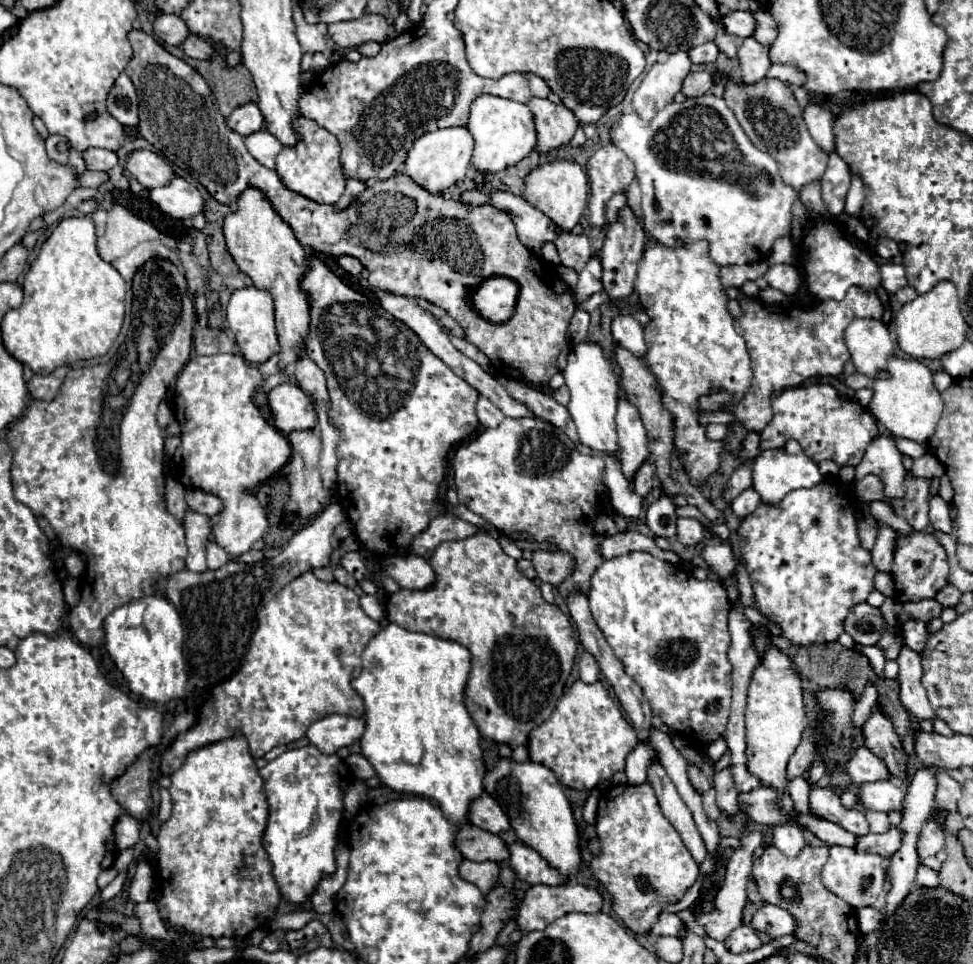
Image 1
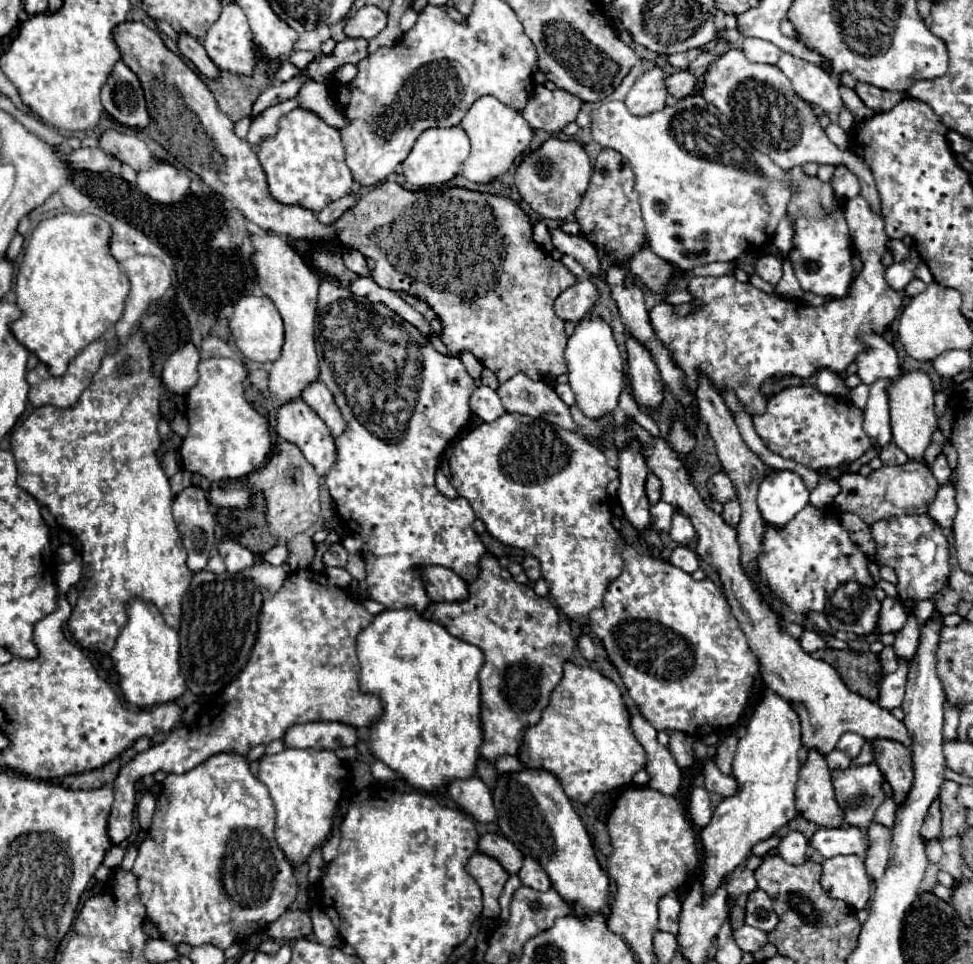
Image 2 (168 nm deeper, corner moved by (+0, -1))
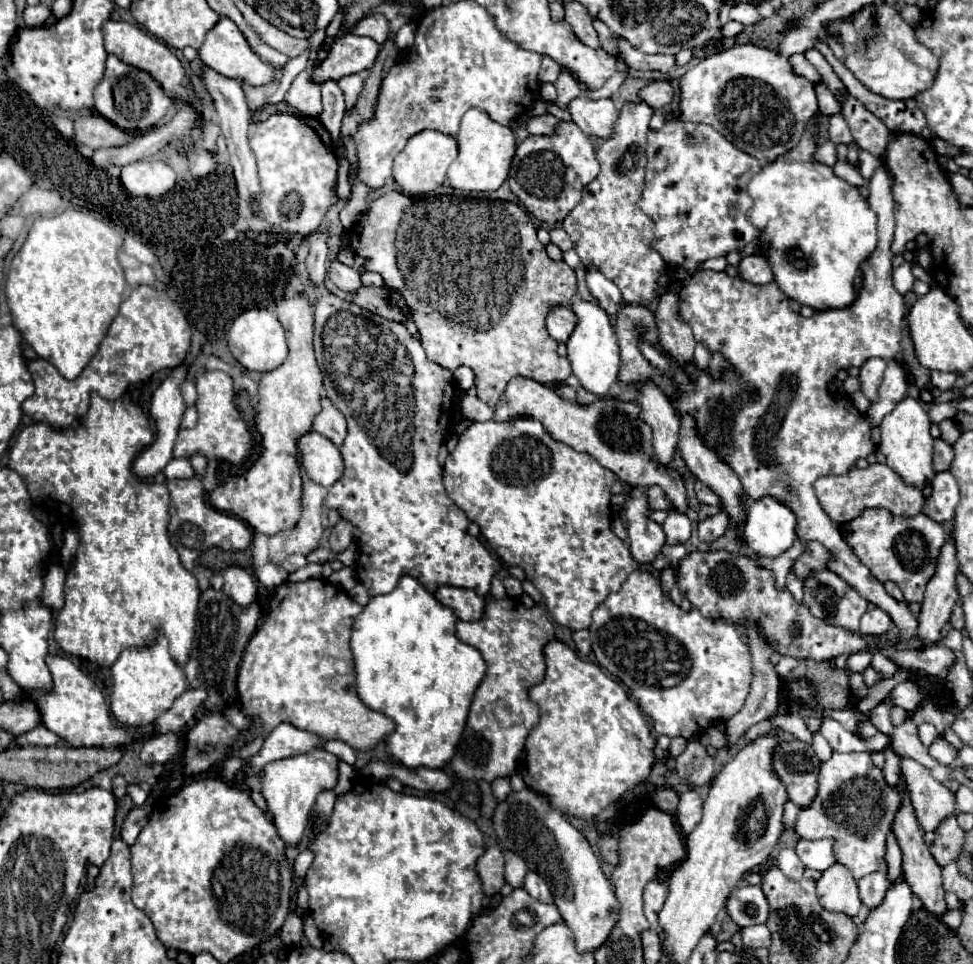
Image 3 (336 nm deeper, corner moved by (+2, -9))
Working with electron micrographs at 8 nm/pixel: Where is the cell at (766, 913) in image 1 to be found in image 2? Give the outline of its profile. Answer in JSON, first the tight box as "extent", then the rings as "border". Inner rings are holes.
{"extent":[745,891,779,933],"border":[[[751,891],[749,893],[745,923],[761,929],[765,933],[771,933],[777,927],[779,917],[773,909],[773,901],[769,899],[769,895],[765,895],[765,891]]]}

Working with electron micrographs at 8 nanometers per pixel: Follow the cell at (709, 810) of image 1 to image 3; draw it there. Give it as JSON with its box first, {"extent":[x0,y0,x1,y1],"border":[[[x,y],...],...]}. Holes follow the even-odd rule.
{"extent":[677,789,703,833],"border":[[[693,789],[679,795],[677,821],[685,833],[691,833],[695,829],[695,823],[699,823],[701,819],[701,809],[703,809],[701,797]]]}

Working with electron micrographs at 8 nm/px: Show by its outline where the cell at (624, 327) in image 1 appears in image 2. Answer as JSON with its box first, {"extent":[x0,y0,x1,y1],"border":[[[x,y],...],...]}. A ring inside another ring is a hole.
{"extent":[625,333,663,407],"border":[[[629,333],[625,335],[625,347],[635,401],[647,407],[659,407],[663,401],[663,383],[649,349]]]}

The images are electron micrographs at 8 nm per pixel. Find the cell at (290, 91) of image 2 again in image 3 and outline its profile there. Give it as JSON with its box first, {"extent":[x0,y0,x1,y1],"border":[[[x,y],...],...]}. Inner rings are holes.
{"extent":[313,33,381,83],"border":[[[355,33],[339,35],[327,59],[315,65],[313,79],[317,83],[323,83],[325,79],[339,81],[345,75],[371,69],[379,51],[381,51],[381,43],[377,43],[371,37],[359,37]]]}

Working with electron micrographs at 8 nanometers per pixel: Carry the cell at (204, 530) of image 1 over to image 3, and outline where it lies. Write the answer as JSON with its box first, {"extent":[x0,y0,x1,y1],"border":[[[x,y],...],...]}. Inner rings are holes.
{"extent":[165,477,253,571],"border":[[[191,477],[191,479],[171,479],[171,481],[165,481],[167,489],[169,489],[169,495],[171,495],[171,501],[169,501],[169,541],[171,545],[175,547],[175,551],[179,553],[179,559],[181,559],[181,565],[189,571],[193,571],[195,563],[197,563],[197,557],[209,549],[209,547],[215,547],[215,545],[225,545],[223,543],[223,535],[227,535],[227,539],[233,535],[233,547],[235,551],[243,551],[249,547],[251,543],[251,537],[253,537],[253,531],[249,529],[249,525],[233,515],[227,515],[227,513],[221,513],[217,509],[213,509],[211,505],[207,505],[207,499],[205,499],[205,489],[201,485],[201,479],[199,477]]]}

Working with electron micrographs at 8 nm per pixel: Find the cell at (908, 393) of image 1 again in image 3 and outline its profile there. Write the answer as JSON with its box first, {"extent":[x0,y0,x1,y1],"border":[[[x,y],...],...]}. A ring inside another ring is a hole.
{"extent":[879,397,935,489],"border":[[[905,397],[881,421],[879,449],[885,455],[885,465],[891,467],[907,485],[923,489],[935,475],[933,471],[933,437],[929,433],[929,417],[917,399]]]}

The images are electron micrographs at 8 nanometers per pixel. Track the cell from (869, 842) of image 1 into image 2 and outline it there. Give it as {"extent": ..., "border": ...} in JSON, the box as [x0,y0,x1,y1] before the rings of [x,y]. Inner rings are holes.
{"extent":[809,827,871,857],"border":[[[821,827],[809,843],[825,857],[837,857],[837,855],[865,855],[871,847],[871,839],[867,835],[867,829],[859,827],[843,827],[843,829],[827,829]]]}

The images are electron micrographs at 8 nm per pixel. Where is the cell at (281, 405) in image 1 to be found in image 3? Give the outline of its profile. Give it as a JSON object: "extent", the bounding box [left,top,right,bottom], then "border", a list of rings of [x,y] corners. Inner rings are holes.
{"extent":[299,431,343,487],"border":[[[309,431],[299,439],[299,451],[303,455],[303,467],[315,483],[331,487],[335,481],[341,479],[343,457],[327,437]]]}

